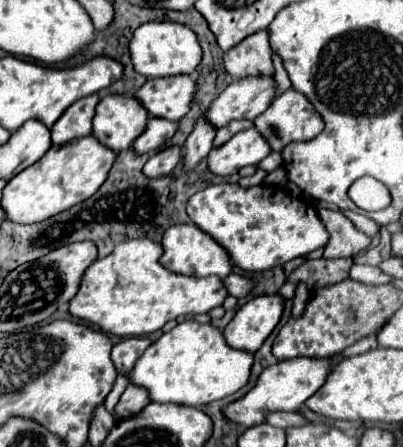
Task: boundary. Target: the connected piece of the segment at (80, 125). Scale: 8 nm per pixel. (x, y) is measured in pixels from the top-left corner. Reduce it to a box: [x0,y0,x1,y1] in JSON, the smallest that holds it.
[51,95,99,145]

